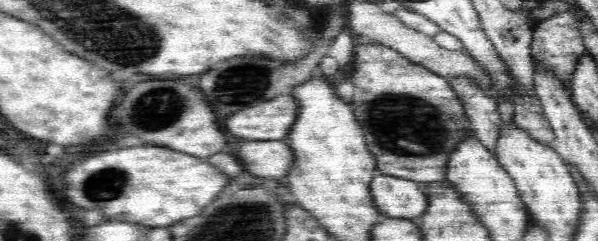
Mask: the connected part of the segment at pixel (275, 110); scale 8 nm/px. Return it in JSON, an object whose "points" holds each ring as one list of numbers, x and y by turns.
{"points":[[280,95,270,102,262,102,254,108,245,107,228,115,225,128,229,134,248,140,286,139,299,112,299,102,290,96]]}

